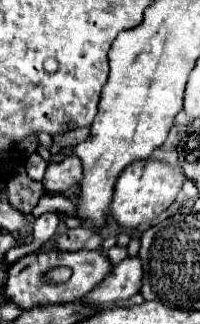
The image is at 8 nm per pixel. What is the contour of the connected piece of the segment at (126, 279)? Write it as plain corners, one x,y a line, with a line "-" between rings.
139,255
135,257
127,257
121,263
117,263
117,267
113,267
113,271
105,277
105,281
95,287
89,295
85,295
83,301
91,301
95,305
113,305
119,299
129,299
131,295
139,293
141,289
141,259

